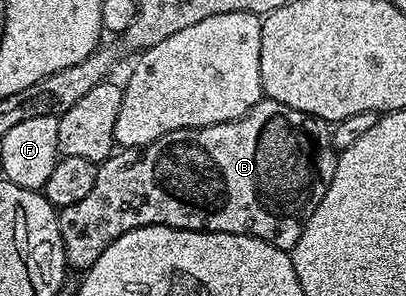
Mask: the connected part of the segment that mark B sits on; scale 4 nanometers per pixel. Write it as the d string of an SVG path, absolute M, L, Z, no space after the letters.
M262 100L256 102L246 114L230 122L200 126L199 128L183 128L175 132L167 132L163 136L159 136L159 140L146 146L118 149L106 162L98 165L95 184L91 187L90 194L76 204L60 207L57 219L59 220L59 232L63 236L66 263L72 269L74 266L78 272L84 272L89 269L91 264L95 264L95 260L99 260L99 256L103 256L103 252L111 243L119 240L119 236L123 236L135 228L147 228L148 226L170 226L176 230L200 230L207 234L246 234L252 238L262 238L264 242L280 250L292 251L307 220L313 215L319 200L325 194L327 185L326 179L324 177L321 179L321 174L317 171L317 158L313 155L313 142L309 139L308 124L310 125L303 112L299 112L295 108L287 108L287 104Z

